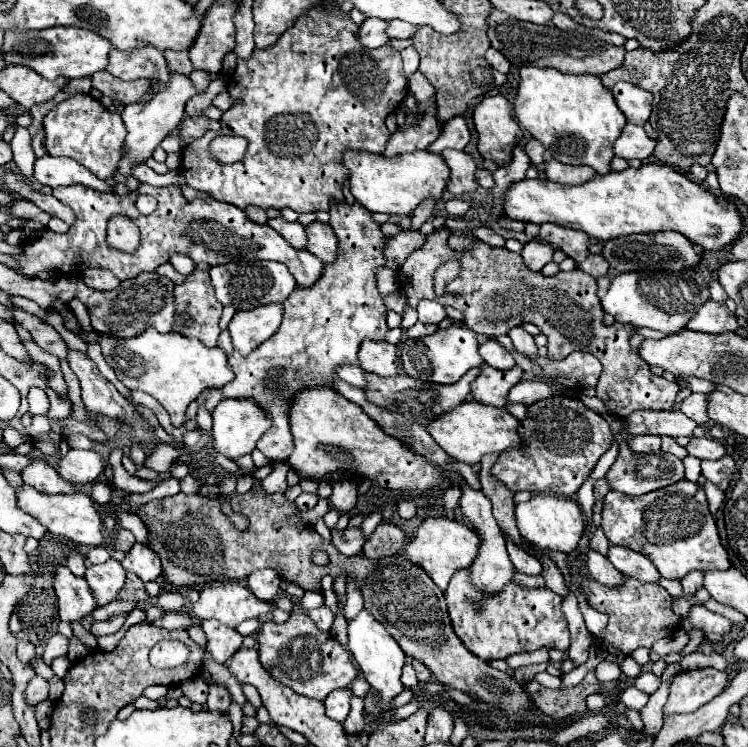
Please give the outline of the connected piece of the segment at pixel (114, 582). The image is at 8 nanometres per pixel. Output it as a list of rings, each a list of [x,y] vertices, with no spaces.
[[[110,558],[106,564],[98,564],[98,566],[90,566],[84,574],[90,590],[94,592],[96,604],[98,606],[106,606],[110,602],[116,600],[120,588],[124,586],[126,580],[126,570],[122,568],[122,564],[114,558]]]

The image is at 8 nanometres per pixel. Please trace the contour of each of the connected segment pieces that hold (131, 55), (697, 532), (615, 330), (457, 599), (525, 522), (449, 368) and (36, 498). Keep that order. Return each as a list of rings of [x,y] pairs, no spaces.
[[[144,46],[134,52],[120,52],[112,48],[108,54],[106,72],[120,80],[138,80],[138,78],[158,78],[164,86],[170,82],[166,60],[156,48]]]
[[[680,480],[678,484],[672,484],[670,488],[662,488],[656,492],[644,494],[640,498],[630,498],[622,492],[610,490],[604,498],[600,528],[604,530],[610,544],[626,546],[634,552],[648,556],[654,562],[654,566],[658,568],[660,576],[668,578],[668,580],[682,580],[690,570],[708,572],[708,570],[728,570],[730,568],[730,560],[728,560],[728,554],[720,542],[714,518],[708,512],[706,494],[704,494],[704,490],[698,490],[696,482]]]
[[[446,228],[436,230],[428,236],[424,248],[420,248],[418,252],[412,252],[408,256],[408,260],[402,264],[400,268],[400,280],[402,280],[402,290],[408,298],[408,306],[416,306],[418,300],[416,296],[426,296],[428,300],[432,300],[434,294],[434,270],[448,262],[448,260],[460,260],[462,262],[462,272],[460,276],[448,284],[446,292],[436,298],[442,306],[454,306],[456,310],[460,310],[464,314],[464,324],[474,330],[476,334],[494,338],[494,336],[502,336],[508,334],[508,330],[512,330],[514,326],[522,326],[526,322],[536,324],[546,336],[548,336],[548,356],[552,360],[564,360],[568,354],[576,352],[576,350],[584,350],[594,354],[604,370],[602,376],[598,380],[598,398],[606,404],[606,408],[610,412],[614,412],[618,418],[626,418],[636,410],[670,410],[676,399],[676,394],[680,392],[676,382],[670,382],[662,376],[654,376],[650,372],[650,366],[640,358],[638,350],[630,348],[630,338],[634,336],[634,326],[630,324],[614,324],[614,326],[606,326],[602,324],[602,304],[598,298],[598,288],[596,288],[596,280],[586,276],[586,272],[582,270],[572,270],[572,272],[558,272],[556,276],[544,276],[542,272],[532,272],[530,268],[526,268],[524,260],[520,254],[514,254],[506,248],[492,248],[488,244],[484,244],[482,240],[474,240],[472,248],[468,252],[454,252],[448,246],[448,238],[450,232]]]
[[[462,570],[452,576],[444,596],[456,636],[480,660],[504,660],[516,652],[540,648],[568,650],[570,646],[570,632],[560,610],[562,596],[550,588],[522,588],[510,582],[498,596],[490,596],[470,584],[470,570]]]
[[[534,494],[528,502],[516,506],[516,520],[520,534],[532,544],[542,550],[556,550],[556,552],[574,552],[582,534],[584,534],[584,516],[580,506],[574,500],[552,496],[552,494]]]
[[[454,324],[446,330],[438,330],[436,334],[430,334],[426,338],[416,338],[416,340],[408,338],[406,342],[402,342],[400,360],[402,360],[402,368],[408,376],[424,380],[424,382],[436,382],[436,384],[454,384],[470,368],[484,364],[482,356],[478,354],[476,334],[470,332],[462,324]]]
[[[26,484],[20,490],[16,490],[16,502],[18,502],[20,510],[34,516],[54,536],[70,538],[72,542],[82,544],[82,546],[104,544],[100,514],[96,510],[96,504],[92,502],[92,498],[86,494],[44,494]]]

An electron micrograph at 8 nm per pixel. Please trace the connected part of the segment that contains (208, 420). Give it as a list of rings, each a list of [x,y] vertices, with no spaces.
[[[211,388],[208,390],[205,390],[196,400],[198,404],[198,412],[195,420],[197,421],[197,424],[201,430],[211,430],[212,428],[212,416],[211,414],[206,410],[204,406],[204,400],[208,393],[212,390],[215,390],[217,388]]]

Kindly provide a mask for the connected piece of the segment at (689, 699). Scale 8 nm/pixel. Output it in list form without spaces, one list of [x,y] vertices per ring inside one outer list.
[[[698,668],[682,670],[674,676],[670,686],[670,696],[664,706],[664,714],[694,712],[700,706],[708,704],[728,686],[728,674],[716,668]]]

